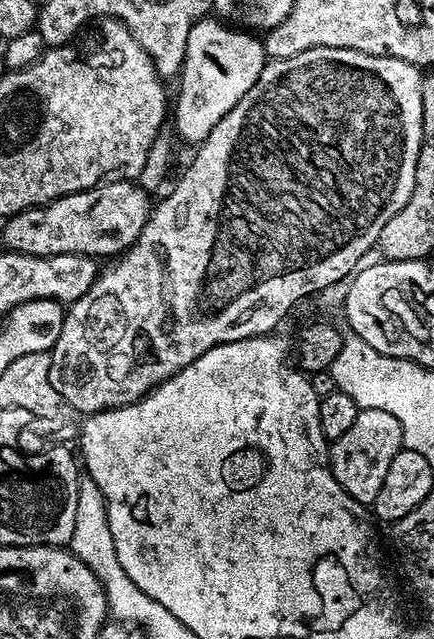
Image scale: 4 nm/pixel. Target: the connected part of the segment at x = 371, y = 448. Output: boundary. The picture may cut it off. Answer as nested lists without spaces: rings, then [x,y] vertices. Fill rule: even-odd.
[[[358,409],[355,415],[355,423],[351,423],[351,428],[344,435],[339,435],[329,446],[329,466],[343,491],[351,495],[359,504],[372,506],[375,495],[379,495],[379,490],[383,487],[383,478],[391,468],[391,462],[395,460],[395,455],[403,448],[403,427],[399,427],[399,419],[395,415],[390,415],[387,411],[378,409]]]

